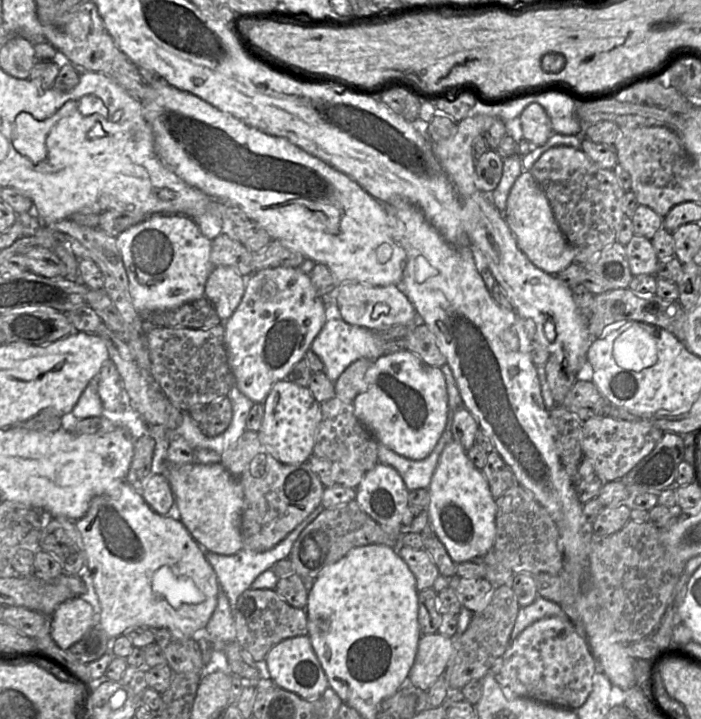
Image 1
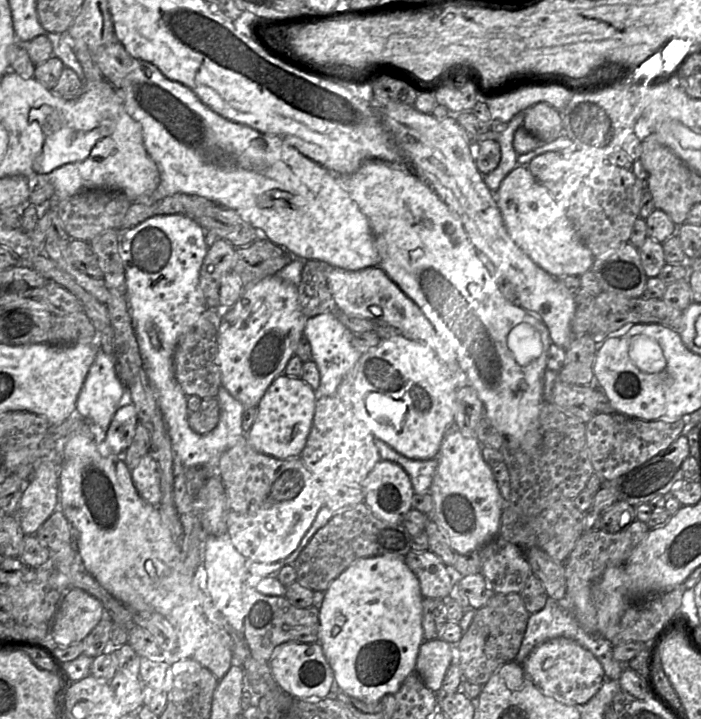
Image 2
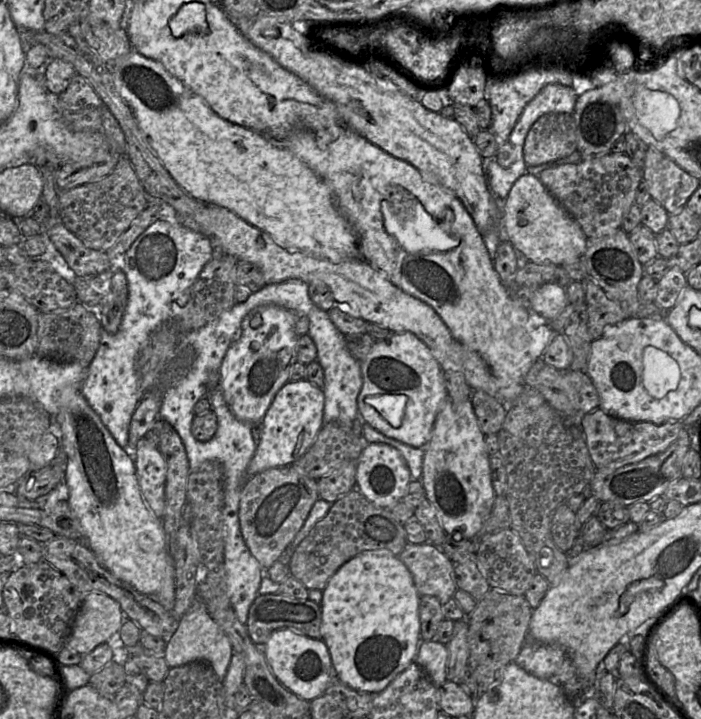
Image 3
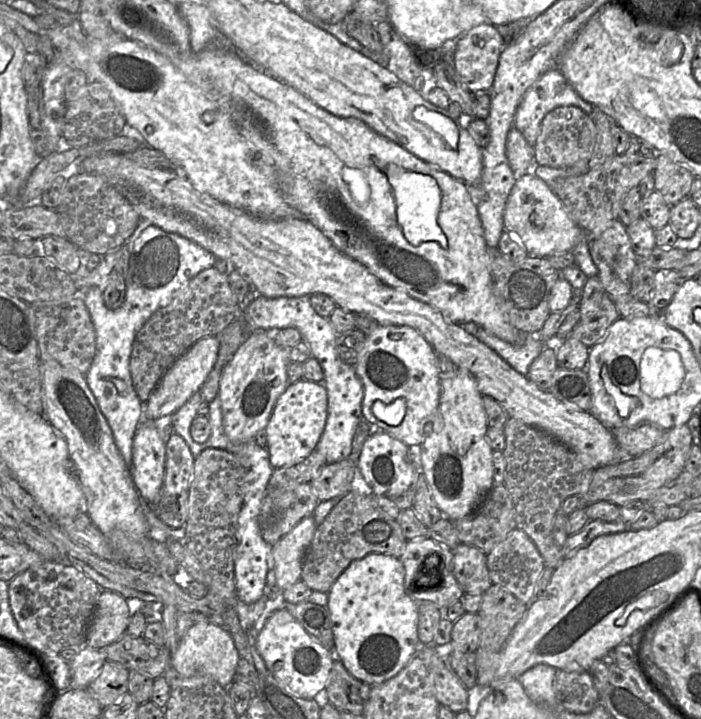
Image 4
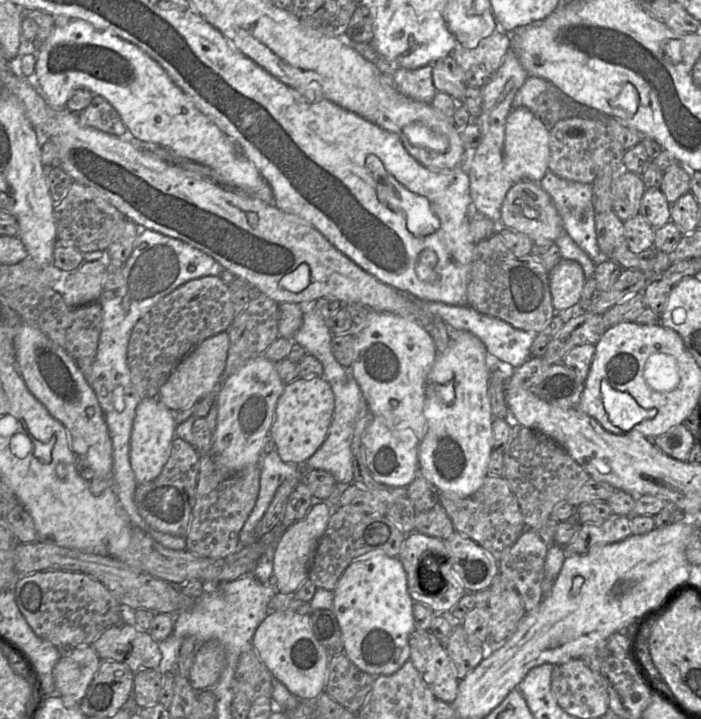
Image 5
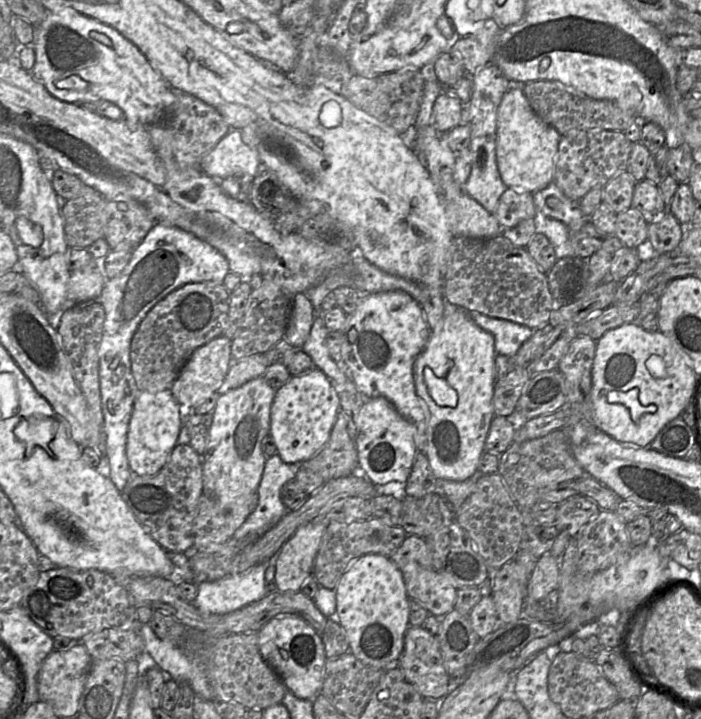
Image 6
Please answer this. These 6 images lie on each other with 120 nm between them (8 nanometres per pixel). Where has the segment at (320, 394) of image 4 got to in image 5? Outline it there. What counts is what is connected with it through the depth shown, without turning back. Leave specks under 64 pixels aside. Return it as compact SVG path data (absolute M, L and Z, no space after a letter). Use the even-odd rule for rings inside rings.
M322 377L297 378L285 385L280 395L269 435L281 460L289 464L304 464L325 441L334 412L334 394Z

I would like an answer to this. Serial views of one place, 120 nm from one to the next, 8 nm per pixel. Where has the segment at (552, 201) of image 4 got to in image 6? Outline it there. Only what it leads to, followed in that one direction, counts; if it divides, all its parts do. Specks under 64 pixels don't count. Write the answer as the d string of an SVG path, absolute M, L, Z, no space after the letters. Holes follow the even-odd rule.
M507 188L501 195L493 214L502 229L512 228L526 219L537 218L533 193Z

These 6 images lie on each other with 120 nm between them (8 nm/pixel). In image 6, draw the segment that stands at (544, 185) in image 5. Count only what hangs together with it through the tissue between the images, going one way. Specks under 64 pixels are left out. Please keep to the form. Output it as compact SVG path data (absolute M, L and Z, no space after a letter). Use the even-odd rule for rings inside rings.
M553 181L545 188L533 193L539 217L548 217L563 222L569 231L579 230L590 217L583 214L579 201L564 195Z

